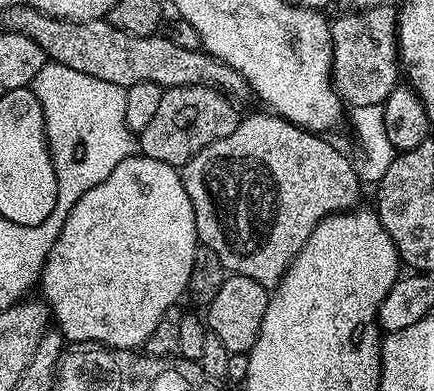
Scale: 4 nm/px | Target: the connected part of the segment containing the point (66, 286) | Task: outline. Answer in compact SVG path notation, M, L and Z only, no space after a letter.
M131 155L121 161L116 167L116 171L112 171L112 175L108 175L108 179L104 179L104 183L92 187L92 191L84 194L72 207L72 211L64 223L64 231L60 231L60 239L56 239L56 243L42 268L40 289L42 285L43 294L41 293L41 296L46 304L50 306L53 320L56 325L58 321L59 326L57 325L57 328L64 334L67 342L95 341L113 349L137 350L139 347L145 346L148 335L152 335L152 331L156 331L156 323L160 323L164 311L175 308L177 301L174 300L181 293L183 296L189 290L192 259L196 255L198 248L200 248L200 242L196 231L196 223L194 222L192 203L188 199L188 191L182 182L181 172L173 165L160 163L160 159Z

